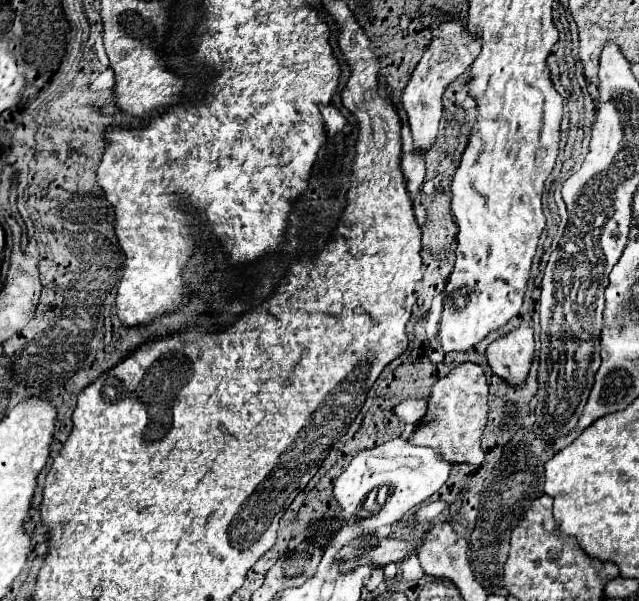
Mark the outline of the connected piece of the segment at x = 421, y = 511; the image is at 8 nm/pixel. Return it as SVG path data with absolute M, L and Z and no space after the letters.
M445 501L427 503L427 505L423 505L423 507L419 507L419 509L415 511L415 519L417 519L417 521L431 521L431 519L435 519L445 507L449 507L449 503L445 503Z

